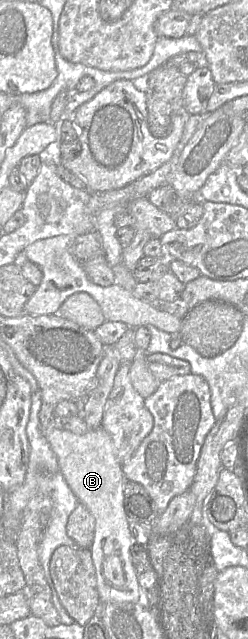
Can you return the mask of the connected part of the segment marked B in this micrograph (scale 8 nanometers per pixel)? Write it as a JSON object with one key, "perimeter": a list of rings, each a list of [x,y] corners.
{"perimeter":[[[53,426],[47,429],[45,437],[57,457],[66,483],[79,503],[83,504],[95,519],[95,534],[90,551],[101,603],[143,602],[139,574],[132,564],[130,553],[135,542],[124,509],[126,478],[114,453],[110,436],[102,427],[89,429],[85,434],[77,435]]]}

